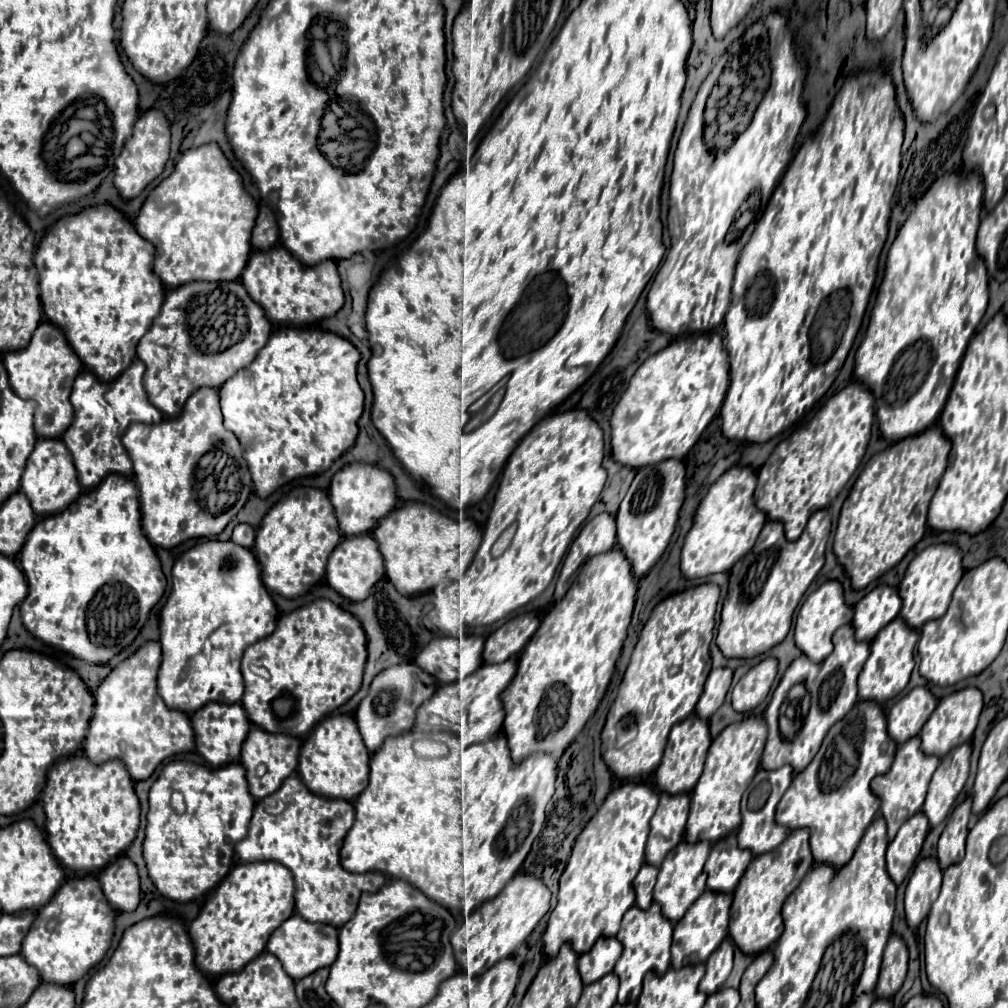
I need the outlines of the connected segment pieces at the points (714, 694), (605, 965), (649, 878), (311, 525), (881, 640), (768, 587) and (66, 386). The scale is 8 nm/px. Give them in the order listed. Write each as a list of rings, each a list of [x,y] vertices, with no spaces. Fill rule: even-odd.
[[[714,669],[704,685],[704,693],[696,705],[696,715],[704,721],[708,721],[724,703],[726,693],[732,683],[732,671],[730,669]]]
[[[616,937],[598,939],[596,945],[592,947],[592,951],[580,955],[580,959],[578,959],[578,969],[580,969],[584,985],[590,985],[590,983],[602,979],[604,975],[612,973],[620,953],[622,953],[622,945]]]
[[[644,865],[640,873],[634,879],[634,891],[636,891],[636,905],[640,909],[648,909],[652,903],[652,889],[656,885],[658,869],[652,865]]]
[[[296,487],[294,491],[288,493],[288,497],[280,503],[276,503],[268,515],[262,519],[262,525],[258,527],[256,543],[254,543],[254,553],[262,569],[262,583],[268,587],[268,591],[282,595],[286,599],[294,599],[310,591],[326,573],[326,563],[334,547],[340,543],[342,535],[340,529],[336,527],[336,517],[332,511],[332,503],[328,495],[320,489],[312,487]]]
[[[896,619],[896,623],[888,623],[888,627],[884,627],[880,635],[876,635],[876,639],[870,645],[870,657],[858,675],[858,697],[862,701],[886,703],[888,699],[894,699],[898,693],[904,691],[904,687],[910,681],[910,673],[914,669],[916,641],[918,633],[910,629],[902,619]]]
[[[826,509],[816,511],[816,515],[812,515],[812,519],[808,521],[808,527],[804,529],[804,535],[796,543],[784,539],[784,535],[780,533],[780,523],[768,521],[764,525],[756,545],[752,547],[752,553],[748,553],[742,561],[738,561],[730,569],[730,589],[728,589],[726,599],[724,599],[722,623],[718,627],[718,637],[716,637],[716,645],[720,647],[724,657],[750,659],[750,657],[766,653],[768,649],[776,647],[778,643],[782,643],[786,639],[786,635],[792,627],[792,617],[794,617],[794,611],[796,611],[800,599],[804,597],[806,589],[810,587],[810,583],[814,581],[814,577],[818,575],[818,571],[824,565],[828,537],[830,537],[830,517],[828,517]]]
[[[40,323],[28,347],[6,353],[4,365],[6,365],[8,381],[14,393],[22,399],[30,399],[36,403],[34,407],[36,437],[60,439],[60,435],[64,435],[64,431],[70,427],[74,419],[70,393],[72,393],[72,383],[82,369],[82,363],[80,359],[76,359],[76,353],[72,351],[72,347],[68,347],[64,333],[58,327],[52,327],[52,323]]]

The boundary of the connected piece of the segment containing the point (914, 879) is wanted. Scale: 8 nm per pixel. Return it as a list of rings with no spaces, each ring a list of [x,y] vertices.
[[[922,859],[916,863],[908,887],[906,887],[906,921],[908,927],[918,929],[918,925],[928,917],[932,903],[938,899],[942,885],[942,871],[936,859]]]

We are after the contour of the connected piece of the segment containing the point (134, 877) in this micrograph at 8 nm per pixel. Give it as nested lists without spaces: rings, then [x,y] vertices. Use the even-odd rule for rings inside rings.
[[[120,855],[114,863],[110,863],[100,875],[98,881],[108,903],[116,911],[134,911],[140,903],[140,879],[136,865]]]

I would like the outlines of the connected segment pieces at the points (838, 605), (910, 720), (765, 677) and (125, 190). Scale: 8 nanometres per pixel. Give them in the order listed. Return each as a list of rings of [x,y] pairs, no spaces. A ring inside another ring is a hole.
[[[828,581],[822,587],[818,587],[814,593],[810,593],[804,601],[804,605],[798,611],[796,627],[794,627],[794,639],[796,647],[814,663],[824,661],[832,653],[832,635],[838,627],[848,625],[852,621],[852,607],[844,603],[842,585],[838,581]]]
[[[916,687],[888,711],[888,735],[896,745],[916,737],[938,701],[926,687]]]
[[[764,659],[756,667],[752,667],[734,687],[732,691],[732,707],[738,713],[748,713],[756,709],[770,693],[770,687],[776,679],[778,667],[776,659]]]
[[[146,111],[138,117],[134,125],[134,133],[124,145],[122,153],[116,159],[114,167],[114,187],[118,189],[122,199],[134,199],[138,197],[148,183],[152,183],[162,171],[170,155],[170,123],[160,111]]]

